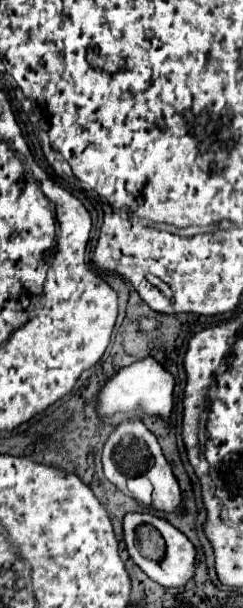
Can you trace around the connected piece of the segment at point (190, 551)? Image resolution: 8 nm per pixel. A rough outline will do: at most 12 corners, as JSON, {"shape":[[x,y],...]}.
{"shape":[[124,517],[134,563],[156,583],[194,577],[196,547],[166,519]]}

